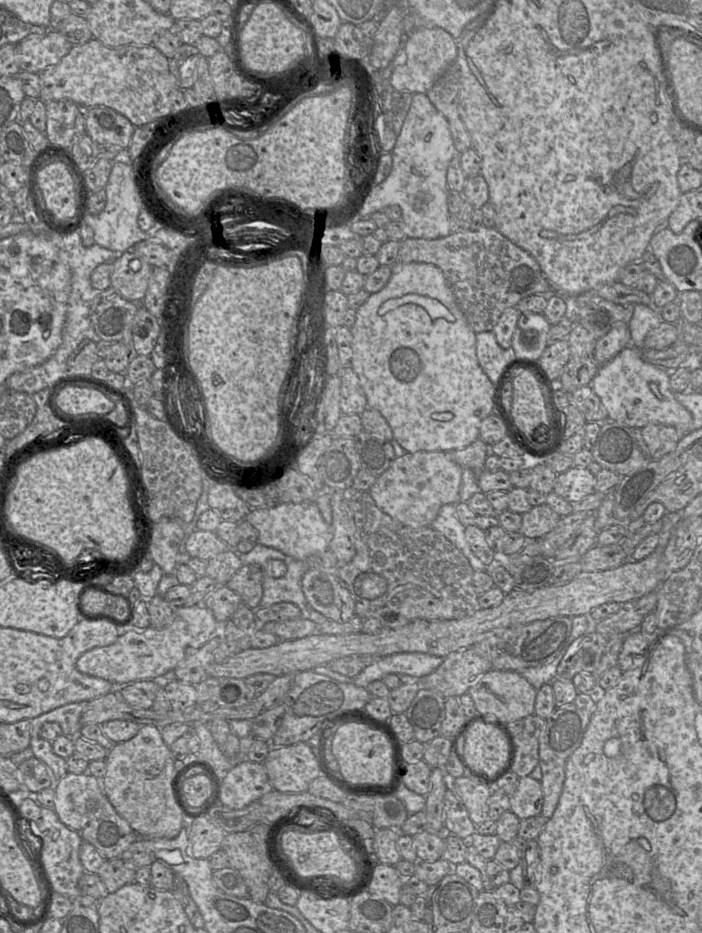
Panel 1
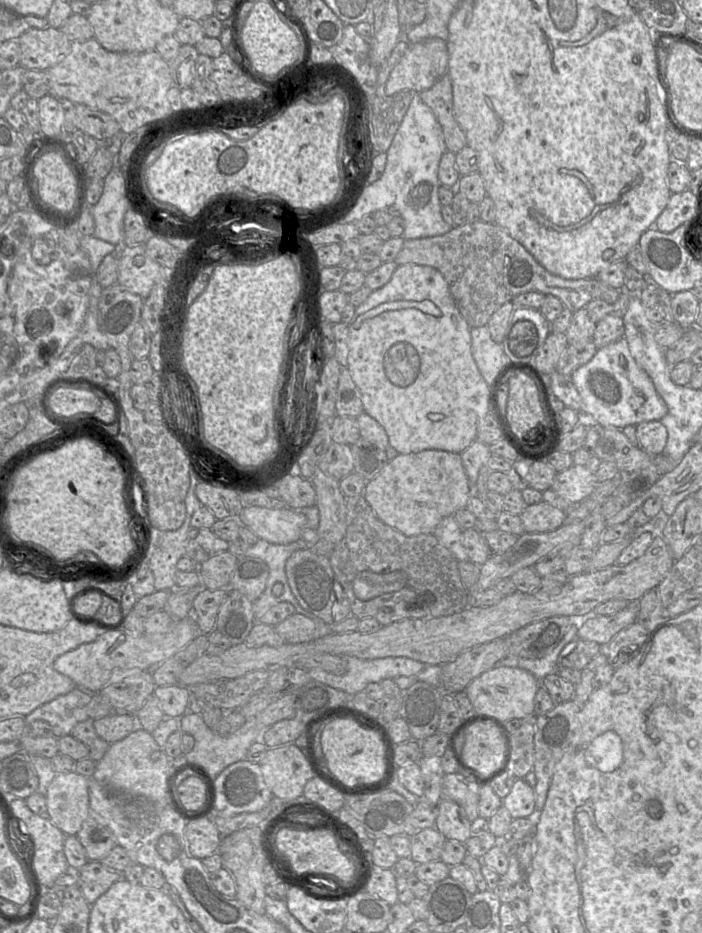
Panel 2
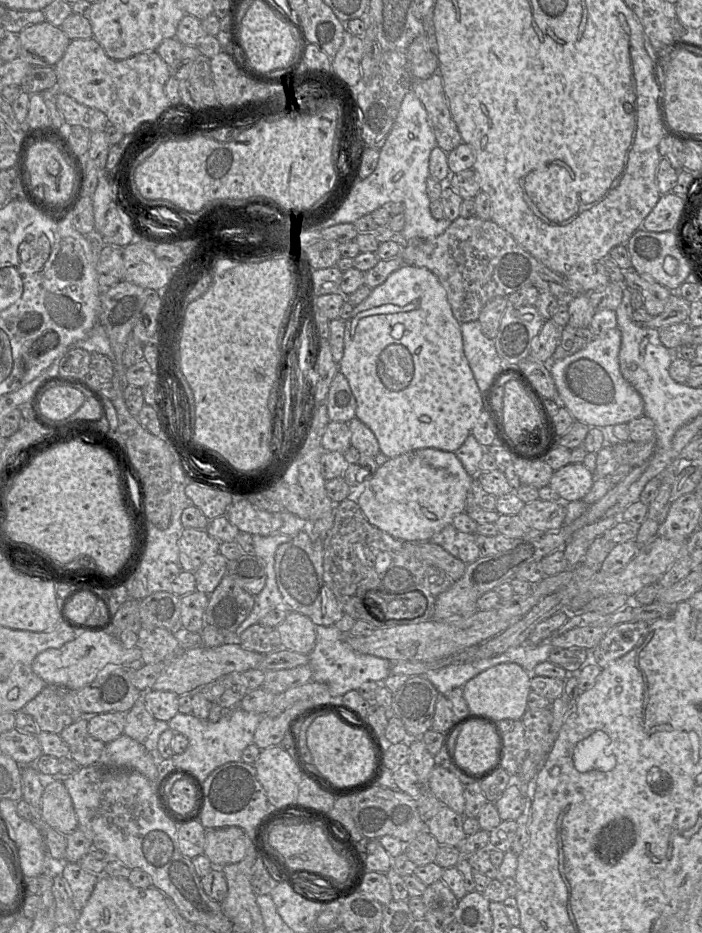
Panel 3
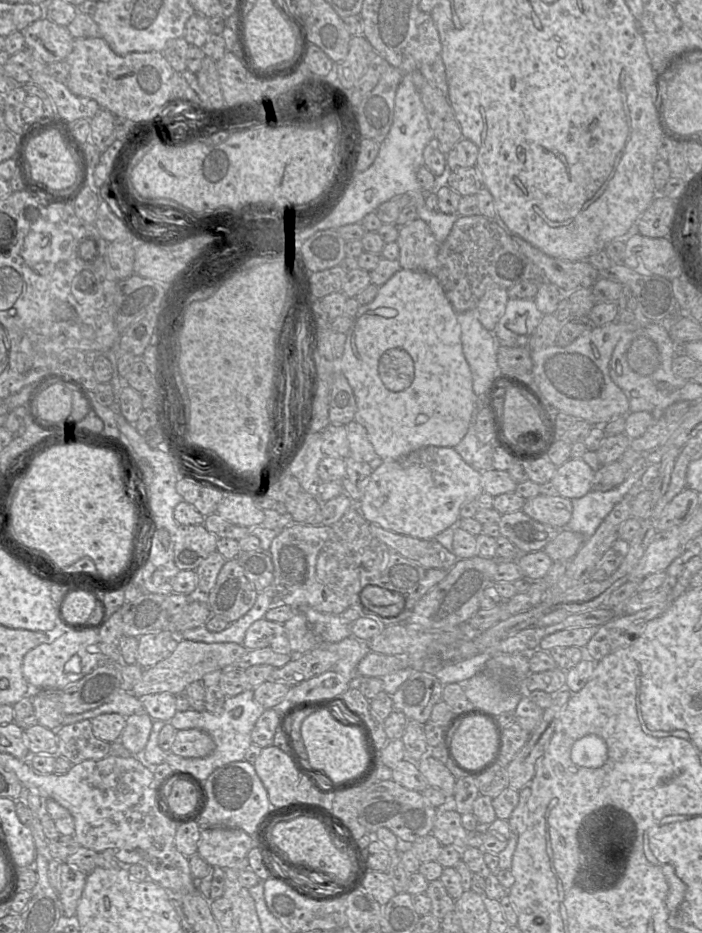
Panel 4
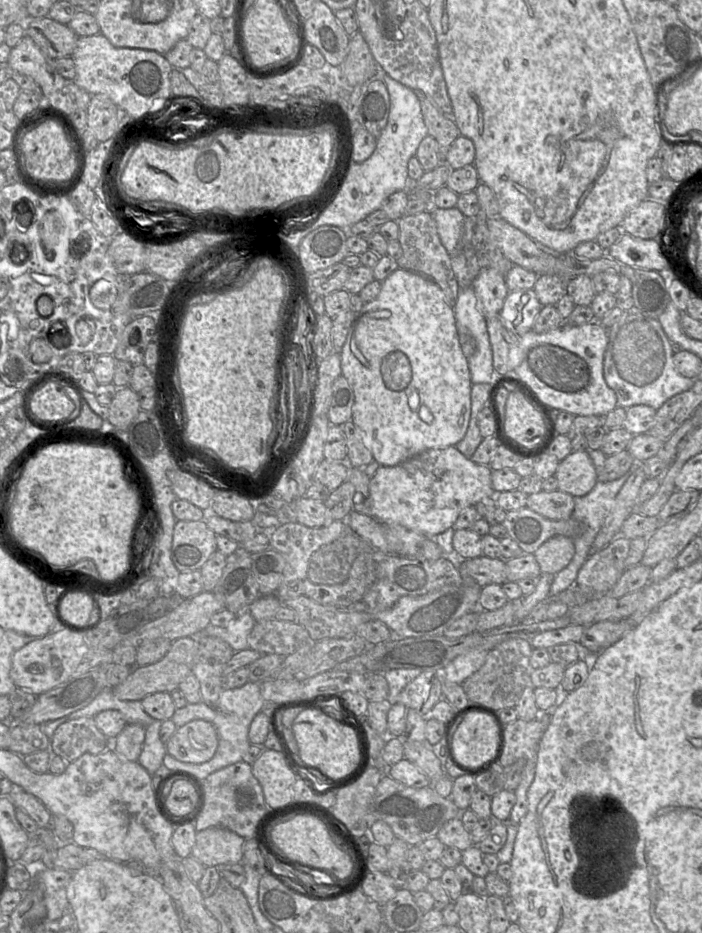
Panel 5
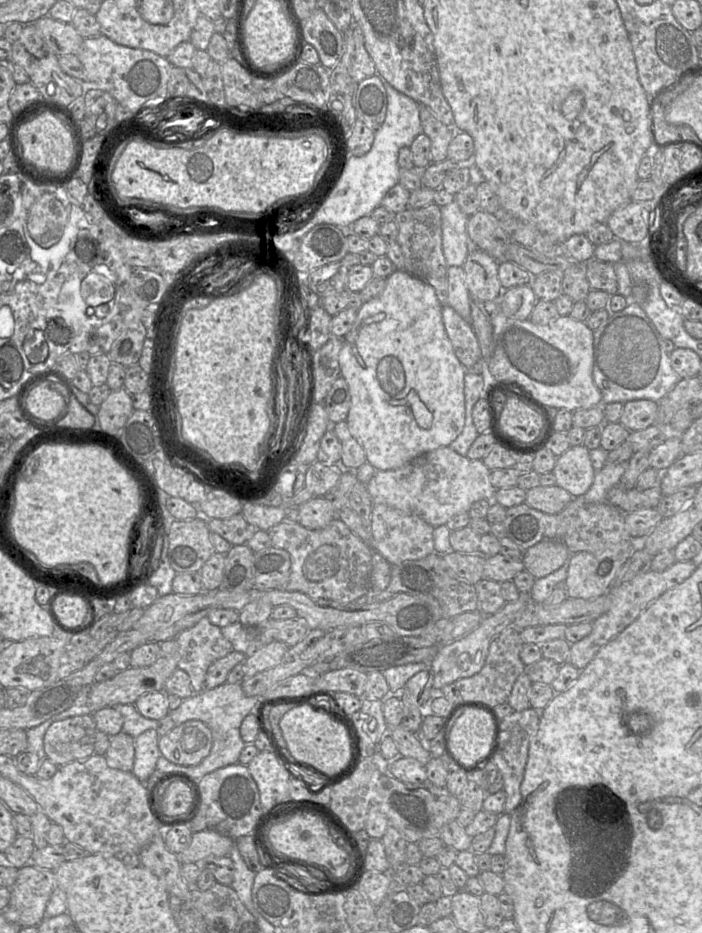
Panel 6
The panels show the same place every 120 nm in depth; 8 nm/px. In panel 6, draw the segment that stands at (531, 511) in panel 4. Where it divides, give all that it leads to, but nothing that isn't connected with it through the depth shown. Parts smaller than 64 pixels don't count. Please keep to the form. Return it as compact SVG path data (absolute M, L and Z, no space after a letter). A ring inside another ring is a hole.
M542 486L527 490L525 503L530 507L547 514L561 512L573 499L571 494L557 486Z

